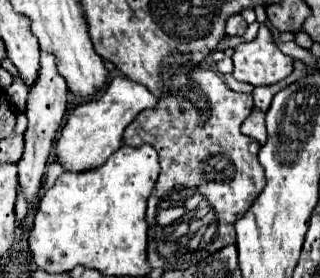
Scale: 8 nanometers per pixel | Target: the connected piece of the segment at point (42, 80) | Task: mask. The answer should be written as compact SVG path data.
M42 52L40 54L40 72L38 72L38 78L34 80L34 86L30 86L30 90L28 90L28 102L26 102L28 128L24 132L26 148L24 148L22 160L18 162L18 168L20 168L20 190L26 196L26 202L28 202L30 208L34 208L34 204L38 200L38 192L40 192L40 186L42 186L42 176L46 172L48 158L50 158L52 148L56 144L56 136L58 136L58 132L62 128L66 106L68 106L66 80L56 70L56 58L54 58L54 54Z

